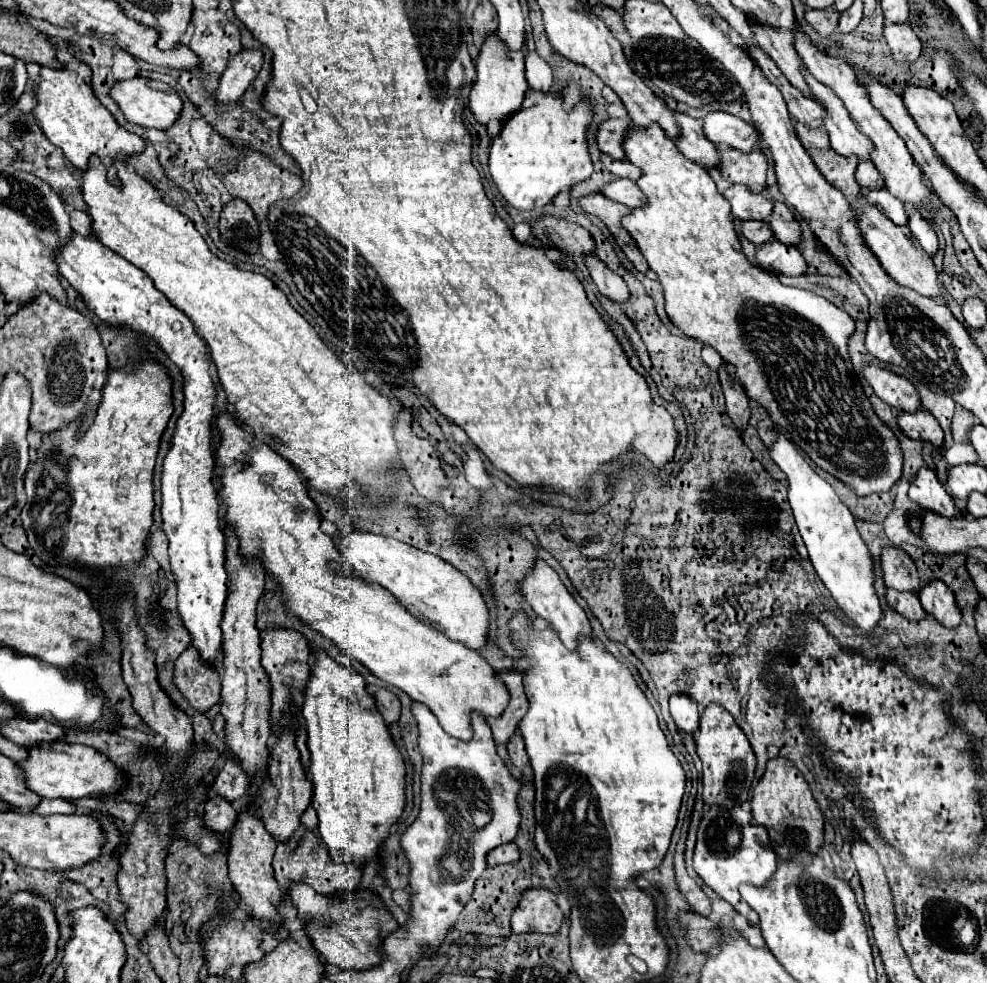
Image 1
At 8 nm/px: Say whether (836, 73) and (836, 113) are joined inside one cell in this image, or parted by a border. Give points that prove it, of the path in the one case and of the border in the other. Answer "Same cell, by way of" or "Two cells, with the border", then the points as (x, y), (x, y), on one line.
Two cells, with the border (809, 70), (813, 77), (816, 77), (821, 83), (828, 85), (828, 88), (831, 88), (832, 92), (835, 92), (835, 95), (843, 101), (859, 129)

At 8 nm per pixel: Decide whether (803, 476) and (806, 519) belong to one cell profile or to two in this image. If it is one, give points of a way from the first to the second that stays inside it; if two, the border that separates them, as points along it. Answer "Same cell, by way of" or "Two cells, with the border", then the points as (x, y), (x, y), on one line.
Same cell, by way of (809, 499)

